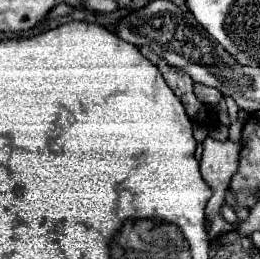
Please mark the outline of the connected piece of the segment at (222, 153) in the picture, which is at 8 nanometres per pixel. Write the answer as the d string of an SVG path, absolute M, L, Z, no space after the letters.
M207 137L203 141L203 155L201 155L201 175L205 183L211 187L213 197L207 201L207 219L211 221L209 227L209 237L215 239L217 235L231 231L233 225L221 219L219 207L225 203L225 193L229 189L229 181L237 171L237 161L239 161L239 149L241 145L225 139L217 141L213 137Z

